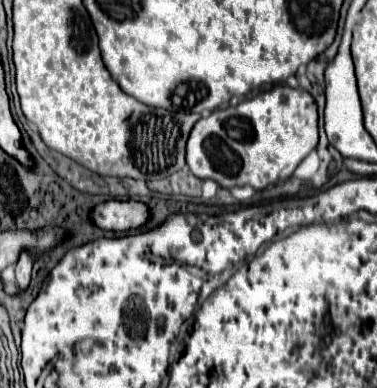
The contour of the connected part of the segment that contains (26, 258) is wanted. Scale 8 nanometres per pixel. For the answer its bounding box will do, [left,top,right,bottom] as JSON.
[16,252,32,290]

